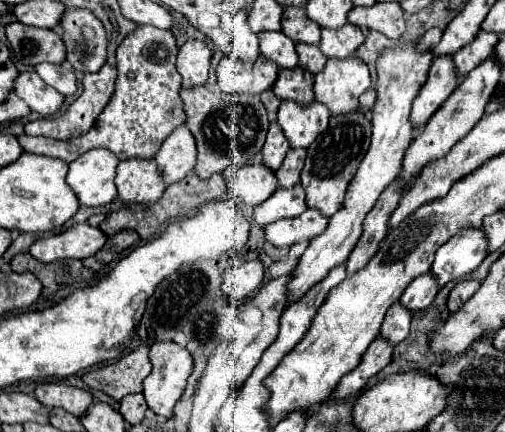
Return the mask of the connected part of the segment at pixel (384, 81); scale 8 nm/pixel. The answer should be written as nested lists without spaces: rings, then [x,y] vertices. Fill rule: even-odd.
[[[395,46],[395,50],[385,50],[385,54],[381,54],[381,60],[377,60],[379,82],[377,82],[377,104],[373,108],[373,120],[371,120],[373,124],[371,146],[357,174],[353,176],[353,182],[349,184],[341,210],[329,218],[327,230],[309,242],[297,266],[293,268],[293,274],[287,282],[289,304],[301,300],[335,266],[347,260],[349,252],[353,250],[353,246],[361,236],[361,224],[365,216],[371,212],[381,192],[393,182],[393,178],[397,178],[397,166],[401,166],[401,158],[413,140],[413,126],[409,126],[409,106],[417,96],[417,90],[425,84],[431,60],[433,60],[431,52],[417,54],[415,46]]]

